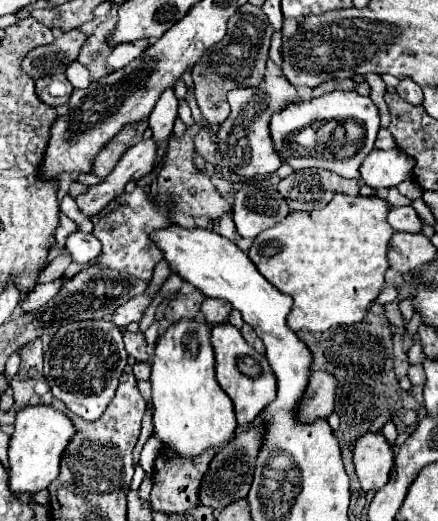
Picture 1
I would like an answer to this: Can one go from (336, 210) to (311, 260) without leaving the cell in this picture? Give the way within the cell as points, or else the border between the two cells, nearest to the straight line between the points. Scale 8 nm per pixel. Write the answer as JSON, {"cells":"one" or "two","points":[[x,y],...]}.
{"cells":"one","points":[[309,255]]}

